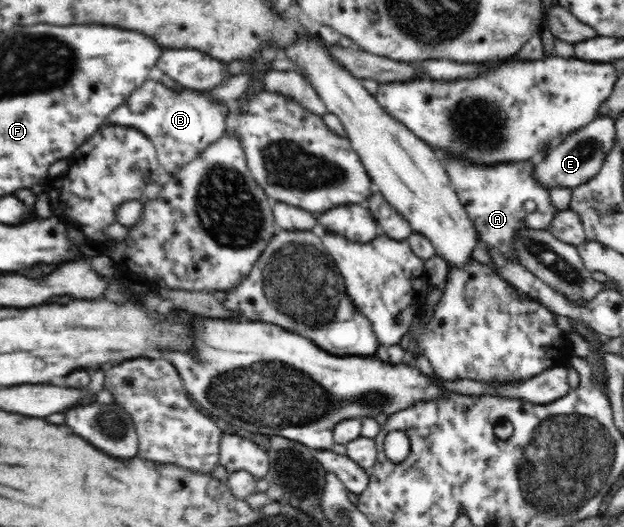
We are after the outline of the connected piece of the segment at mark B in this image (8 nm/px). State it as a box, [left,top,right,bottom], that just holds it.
[105,80,226,175]

